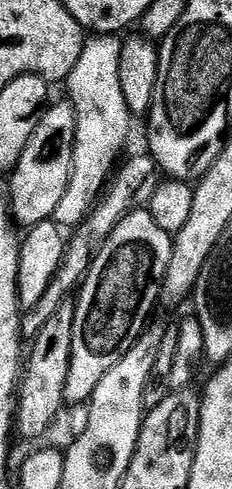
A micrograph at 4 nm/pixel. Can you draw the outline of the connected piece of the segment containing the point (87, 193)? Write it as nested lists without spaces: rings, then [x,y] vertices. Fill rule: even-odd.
[[[89,36],[74,71],[68,76],[67,96],[76,107],[76,142],[70,183],[66,187],[66,195],[62,195],[58,203],[54,218],[61,227],[76,227],[88,217],[95,197],[113,170],[112,163],[128,137],[130,114],[126,107],[126,95],[122,95],[121,55],[122,41],[119,36]]]

